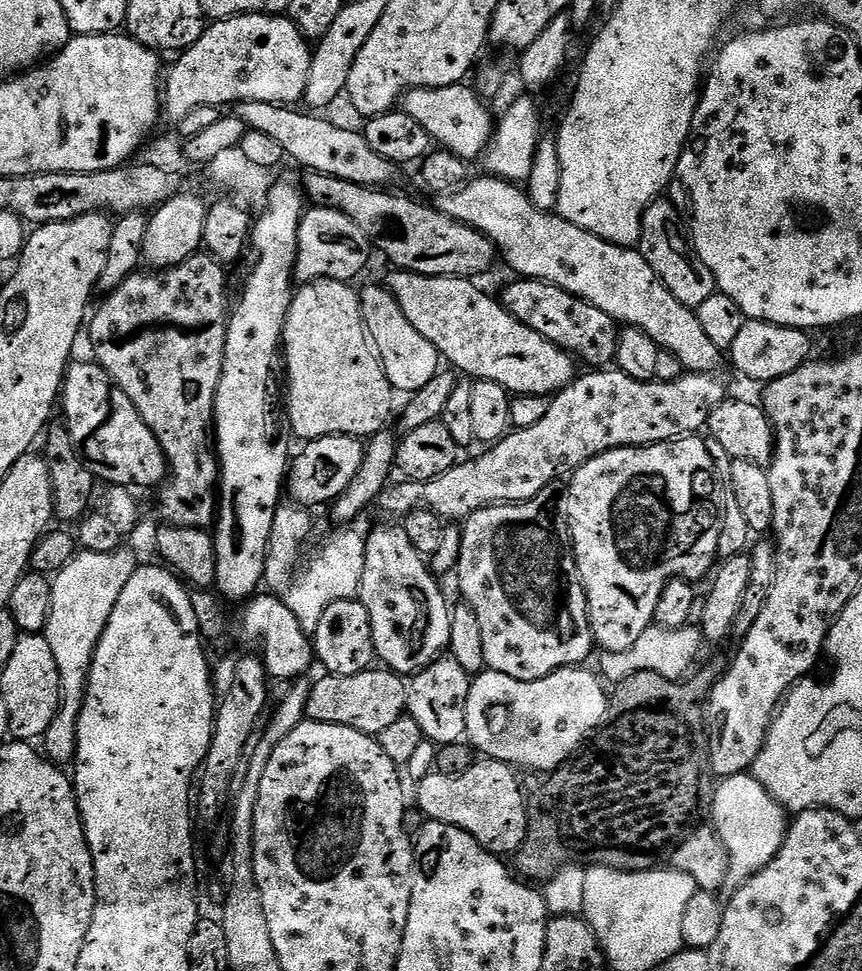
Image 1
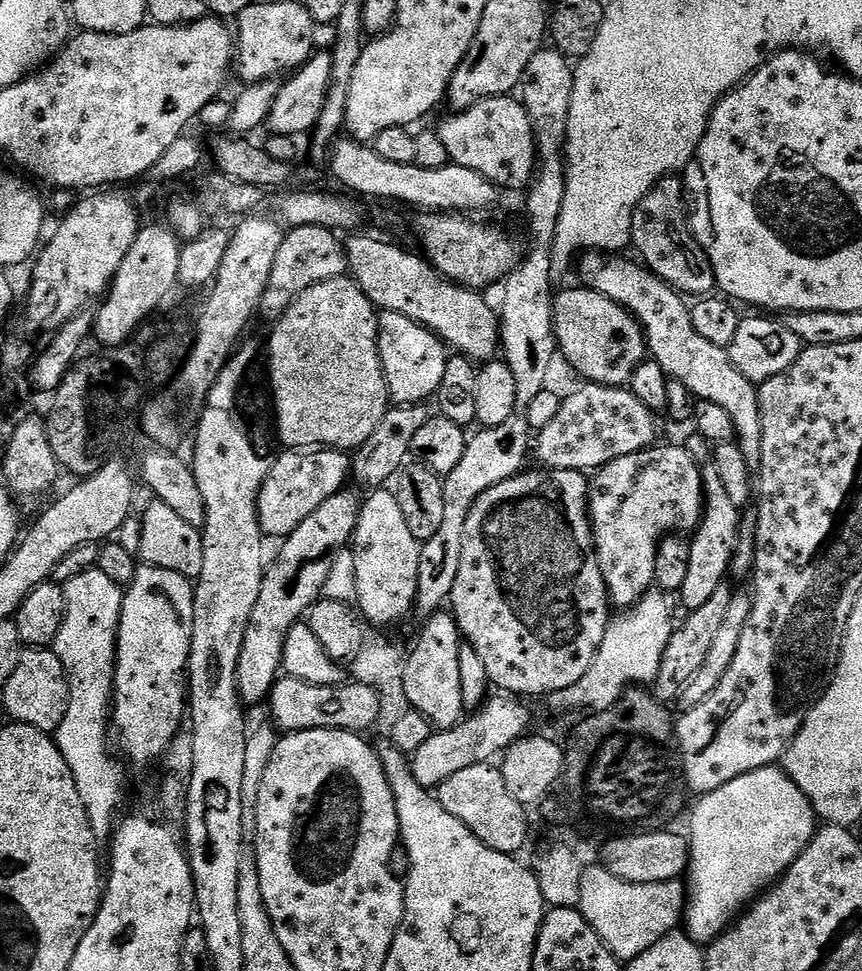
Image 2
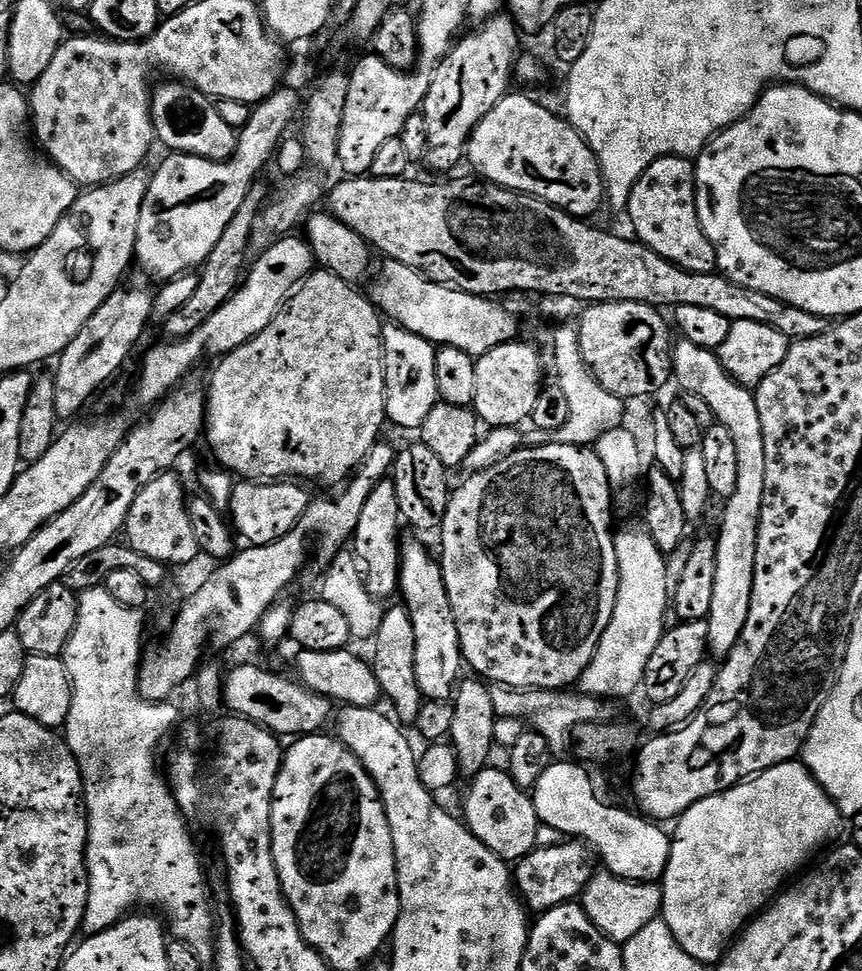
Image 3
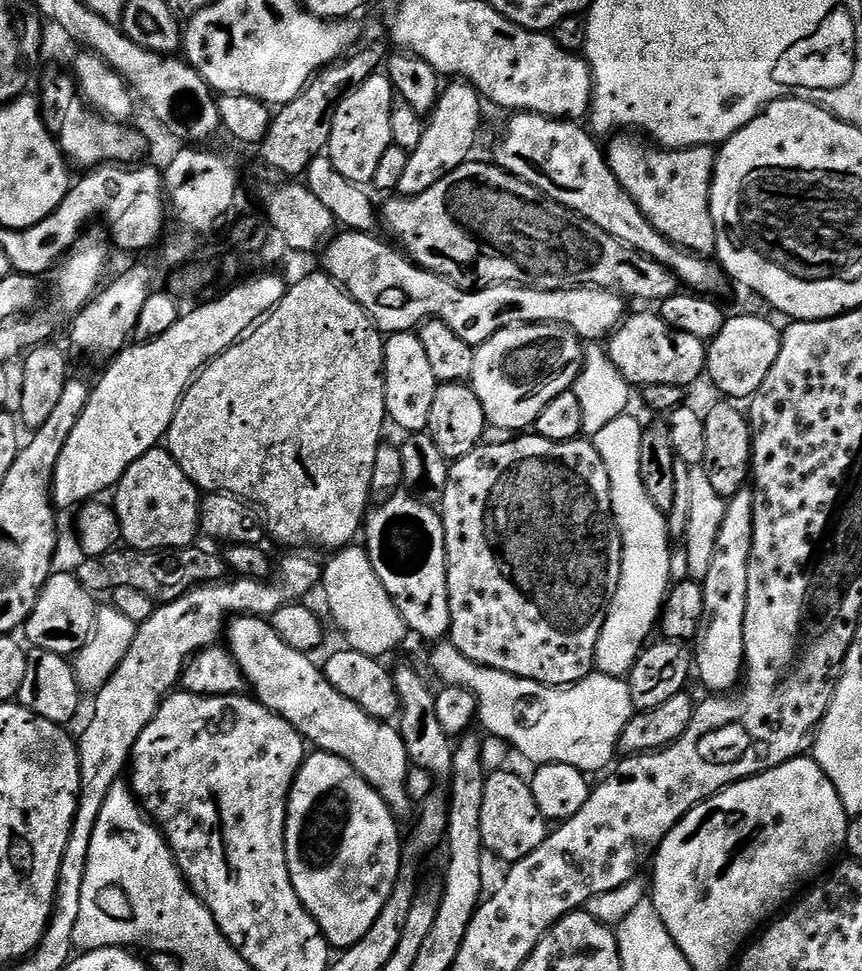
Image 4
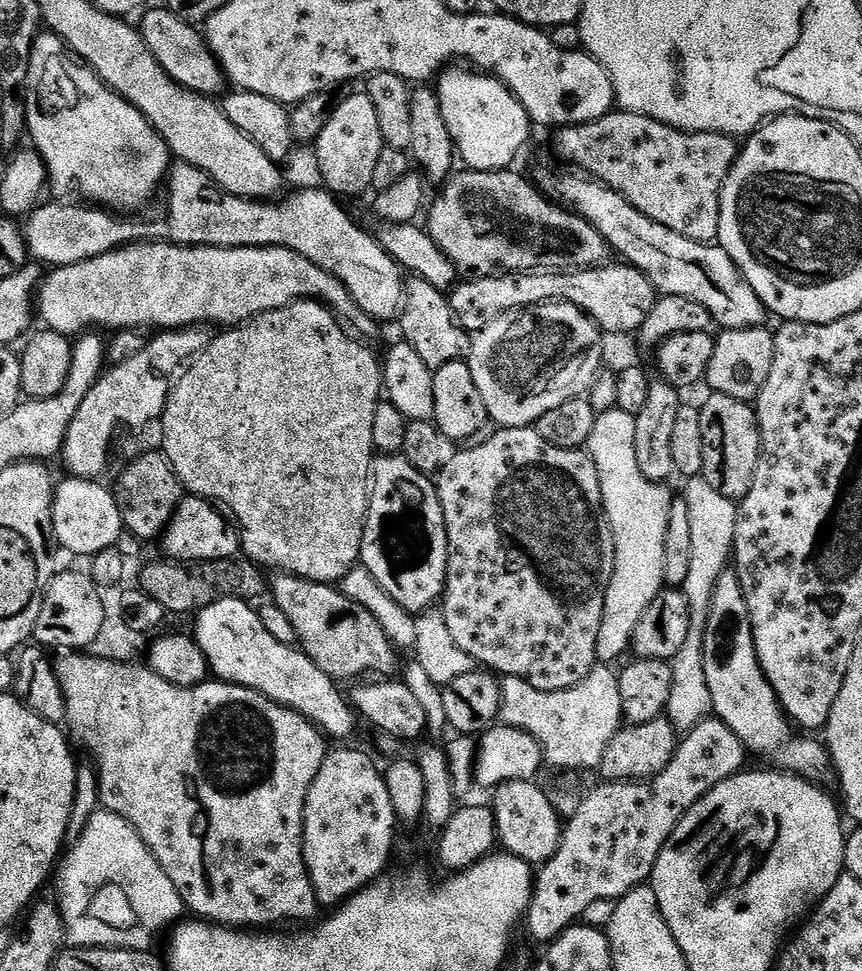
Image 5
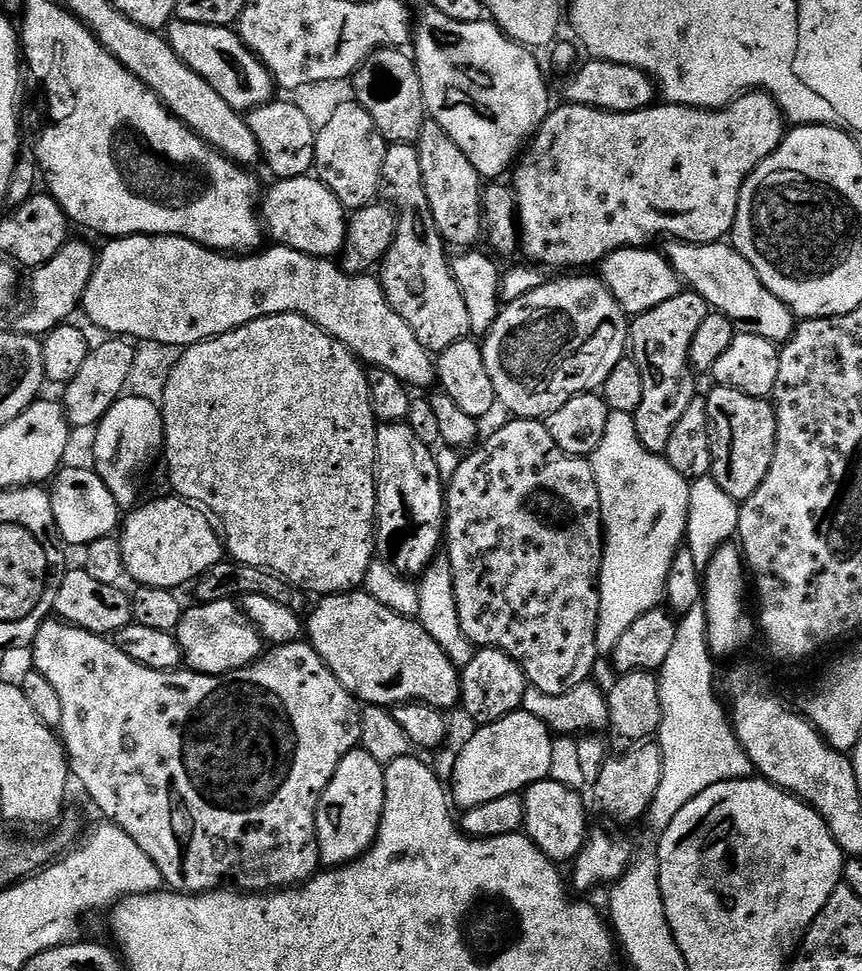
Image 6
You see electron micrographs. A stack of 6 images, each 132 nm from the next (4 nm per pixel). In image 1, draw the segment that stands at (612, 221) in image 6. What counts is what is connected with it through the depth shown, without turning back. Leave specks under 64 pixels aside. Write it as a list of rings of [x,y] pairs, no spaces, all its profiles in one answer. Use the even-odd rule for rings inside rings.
[[[657,198],[644,211],[638,251],[644,255],[646,262],[650,262],[654,274],[658,274],[666,290],[670,290],[670,294],[674,294],[674,298],[678,298],[682,306],[694,310],[718,291],[714,274],[710,274],[710,270],[692,247],[685,225],[684,228],[680,225],[680,212],[668,198]]]

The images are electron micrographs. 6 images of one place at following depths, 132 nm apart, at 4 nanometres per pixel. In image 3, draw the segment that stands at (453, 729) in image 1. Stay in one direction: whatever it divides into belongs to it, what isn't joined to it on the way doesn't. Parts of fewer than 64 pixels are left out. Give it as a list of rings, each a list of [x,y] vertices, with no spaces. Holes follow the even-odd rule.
[[[404,540],[399,545],[400,586],[399,595],[414,622],[414,666],[418,674],[418,686],[425,700],[448,700],[461,679],[462,657],[458,626],[450,610],[450,598],[446,594],[446,582],[440,573],[439,563],[428,553],[420,540]]]

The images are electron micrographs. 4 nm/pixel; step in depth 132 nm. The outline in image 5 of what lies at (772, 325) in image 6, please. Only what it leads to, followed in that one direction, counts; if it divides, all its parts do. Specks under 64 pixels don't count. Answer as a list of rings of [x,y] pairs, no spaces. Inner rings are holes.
[[[540,164],[536,168],[534,183],[549,200],[567,206],[576,215],[589,220],[602,234],[609,249],[616,252],[633,268],[638,269],[655,286],[657,293],[666,296],[694,298],[710,310],[713,321],[721,329],[746,330],[763,328],[770,320],[770,313],[754,294],[750,282],[740,272],[726,250],[712,242],[691,240],[666,226],[646,218],[621,192],[608,188],[575,166]]]

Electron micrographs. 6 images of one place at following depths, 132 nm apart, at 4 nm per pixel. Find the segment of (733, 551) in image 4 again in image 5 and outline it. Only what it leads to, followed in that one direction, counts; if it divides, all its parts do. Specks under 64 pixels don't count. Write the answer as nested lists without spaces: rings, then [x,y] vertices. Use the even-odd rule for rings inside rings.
[[[732,570],[724,572],[715,587],[714,602],[704,635],[704,661],[706,686],[710,686],[715,719],[721,720],[744,743],[751,755],[753,752],[769,760],[772,763],[769,765],[779,771],[801,776],[811,784],[832,786],[837,783],[836,768],[832,765],[827,743],[820,741],[819,744],[817,737],[812,734],[798,734],[792,721],[784,715],[776,691],[760,668],[752,633],[752,616],[742,594],[742,582]]]

